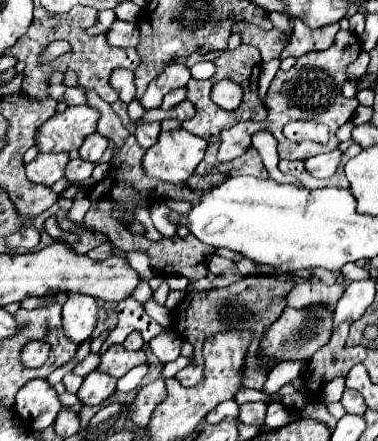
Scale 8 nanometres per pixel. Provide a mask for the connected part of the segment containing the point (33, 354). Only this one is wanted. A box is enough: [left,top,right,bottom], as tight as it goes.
[22,343,50,367]

